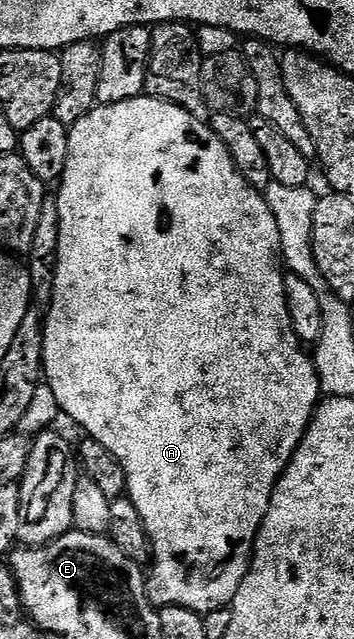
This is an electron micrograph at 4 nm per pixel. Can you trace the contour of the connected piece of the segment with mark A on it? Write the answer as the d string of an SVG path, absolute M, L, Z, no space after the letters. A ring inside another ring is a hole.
M141 96L141 97L139 97L139 98L131 98L131 99L130 99L130 100L122 100L122 101L121 101L121 102L119 102L119 103L118 103L118 104L98 104L98 105L96 105L96 106L95 106L95 107L94 107L94 109L92 109L92 110L91 110L91 112L89 112L89 113L88 113L88 114L87 114L87 115L86 115L86 116L82 116L82 120L78 120L78 121L77 121L77 122L76 122L76 123L74 123L74 125L73 125L73 126L71 126L71 128L70 128L70 129L69 129L69 132L68 132L68 134L69 134L69 152L68 152L68 159L67 159L67 160L66 160L66 164L65 164L65 170L64 170L64 174L63 174L63 177L62 177L62 178L60 178L60 180L59 180L59 182L58 182L58 187L60 187L60 195L58 195L58 196L56 196L56 195L55 195L55 198L54 198L54 201L55 201L55 203L56 203L56 207L57 207L57 208L58 208L58 212L59 212L59 213L60 213L60 239L59 239L59 240L58 240L58 268L57 268L57 269L56 269L56 286L55 286L55 288L54 288L54 289L53 289L53 290L52 290L52 301L51 301L51 303L50 303L50 305L49 305L49 306L48 306L48 307L47 307L47 310L48 310L48 309L49 309L49 310L48 310L48 314L47 314L47 313L46 313L46 329L45 329L45 332L44 332L44 368L43 368L43 373L44 373L44 374L45 374L45 375L46 375L46 384L47 384L47 385L48 385L48 386L49 386L49 387L50 387L50 388L54 388L54 396L55 396L55 397L56 397L56 399L57 399L57 400L58 400L58 404L59 404L59 405L60 405L60 408L61 408L61 411L63 411L63 413L64 413L64 414L65 414L65 415L67 415L67 414L69 414L69 416L70 416L70 417L72 417L72 418L73 418L73 420L74 420L74 421L76 421L76 422L77 422L77 424L78 424L78 425L80 425L80 426L81 426L81 428L82 428L82 429L84 429L84 430L85 430L85 431L84 431L84 432L83 432L83 433L84 433L84 434L85 434L85 435L87 435L87 437L90 437L90 438L93 438L93 439L94 439L94 440L98 440L98 444L103 444L103 445L104 445L104 446L105 446L105 447L106 447L106 449L108 449L108 450L109 450L109 451L110 451L110 452L111 452L111 453L112 453L112 455L114 455L114 457L115 457L115 458L116 458L116 459L117 459L117 460L118 460L118 464L122 464L122 472L123 472L123 473L124 473L124 475L125 475L125 476L126 476L126 480L127 480L127 481L128 481L128 488L127 488L127 491L126 491L126 494L127 494L127 497L129 497L129 498L131 498L131 499L132 499L132 503L133 503L133 504L134 504L134 508L138 508L138 512L139 512L139 513L140 513L140 515L141 515L141 516L142 516L142 520L143 520L143 521L144 521L144 523L145 523L145 524L146 524L146 532L147 532L147 533L148 533L148 541L149 541L149 542L151 542L151 544L152 544L152 558L153 558L153 559L154 559L154 561L153 561L153 562L152 562L152 563L151 563L151 566L152 566L152 565L153 565L153 566L152 566L152 574L151 574L151 570L150 570L150 573L149 573L149 574L148 574L148 575L147 575L147 579L148 579L148 597L149 597L149 598L151 598L151 599L152 599L152 601L153 601L153 603L155 603L155 605L156 605L156 606L157 606L157 607L160 607L160 608L163 608L163 607L166 607L166 606L181 606L181 607L182 607L182 608L190 608L190 609L191 609L191 610L196 610L196 611L197 611L197 612L198 612L198 613L199 613L199 614L203 614L203 615L206 615L206 614L209 614L209 612L211 612L211 611L212 611L212 610L223 610L223 609L225 609L225 607L227 607L227 606L228 606L228 605L229 605L229 603L231 603L231 600L232 600L232 598L233 598L233 596L234 596L234 595L235 595L235 594L236 594L236 593L237 593L237 592L238 592L238 588L239 588L239 587L240 587L240 585L241 585L241 584L243 584L243 583L244 583L244 577L246 577L246 575L247 575L247 574L248 574L248 566L249 566L249 565L250 565L250 564L251 564L251 563L252 563L252 549L253 549L253 548L254 548L254 547L256 547L256 537L257 537L257 536L258 536L258 532L259 532L259 531L260 531L260 526L261 526L261 525L262 525L262 524L263 524L263 523L264 523L264 517L265 517L265 516L266 516L266 512L267 512L267 511L268 511L268 509L269 509L269 508L270 508L270 500L271 500L271 499L272 499L272 493L273 493L273 492L274 492L274 488L275 488L275 487L276 487L276 481L278 481L278 479L279 479L279 478L280 478L280 477L282 477L282 476L283 476L283 475L284 475L284 470L285 470L285 469L286 469L286 468L287 468L287 467L288 467L288 465L289 465L289 464L290 464L290 460L291 460L291 459L292 459L292 457L293 457L293 456L294 456L294 452L295 452L295 451L296 451L296 449L298 449L298 448L299 448L299 447L300 447L300 442L301 442L301 441L302 441L302 439L304 439L304 434L305 434L305 433L306 433L306 431L308 431L308 426L309 426L309 425L310 425L310 423L312 423L312 416L313 416L313 414L315 414L315 413L316 413L316 407L317 407L317 406L319 406L319 405L320 405L320 403L321 403L321 401L322 401L322 391L321 391L321 389L320 389L320 381L319 381L319 380L318 380L318 376L317 376L317 375L316 375L316 363L315 363L315 361L313 361L313 359L312 359L312 358L311 358L311 357L309 357L309 355L308 355L308 358L307 358L307 356L306 356L306 355L304 355L304 354L303 354L303 352L302 352L302 351L300 351L300 349L302 349L302 343L301 343L301 341L300 341L300 338L299 338L299 336L298 336L298 335L297 335L297 334L296 334L296 333L295 333L295 332L294 332L294 328L293 328L293 327L292 327L292 325L291 325L291 324L290 324L290 312L289 312L289 311L288 311L288 309L287 309L287 308L286 308L286 292L285 292L285 291L284 291L284 274L283 274L283 273L282 273L282 259L281 259L281 257L280 257L280 237L279 237L279 236L278 236L278 224L274 224L274 212L270 212L270 208L269 208L269 207L268 207L268 201L267 201L267 200L265 200L265 199L264 199L264 195L263 195L263 193L261 193L261 191L259 191L259 190L256 190L256 189L255 189L255 188L253 188L253 186L252 186L252 185L251 185L251 184L250 184L250 183L248 183L248 182L247 182L247 181L246 181L246 179L244 179L244 177L243 177L243 176L242 176L242 172L238 172L238 168L237 168L237 167L236 167L236 165L235 165L235 164L234 164L234 160L233 160L233 159L232 159L232 157L231 157L231 156L230 156L230 152L229 152L229 151L228 151L228 149L227 149L227 148L226 148L226 144L222 144L222 140L218 140L218 136L217 136L217 135L216 135L216 134L215 134L215 132L213 132L213 131L212 131L212 128L211 128L211 125L209 125L209 123L208 123L208 122L207 122L207 121L205 121L205 119L204 119L204 122L203 122L203 120L202 120L202 119L200 119L200 118L196 118L196 117L200 117L200 116L197 116L197 115L196 115L196 114L195 114L195 113L193 113L193 111L191 111L191 110L187 110L187 109L186 109L186 108L182 108L182 107L181 107L181 106L175 106L175 104L174 104L174 103L172 103L172 102L165 102L165 101L164 101L164 99L163 99L163 98L153 98L153 97L151 97L151 96Z

